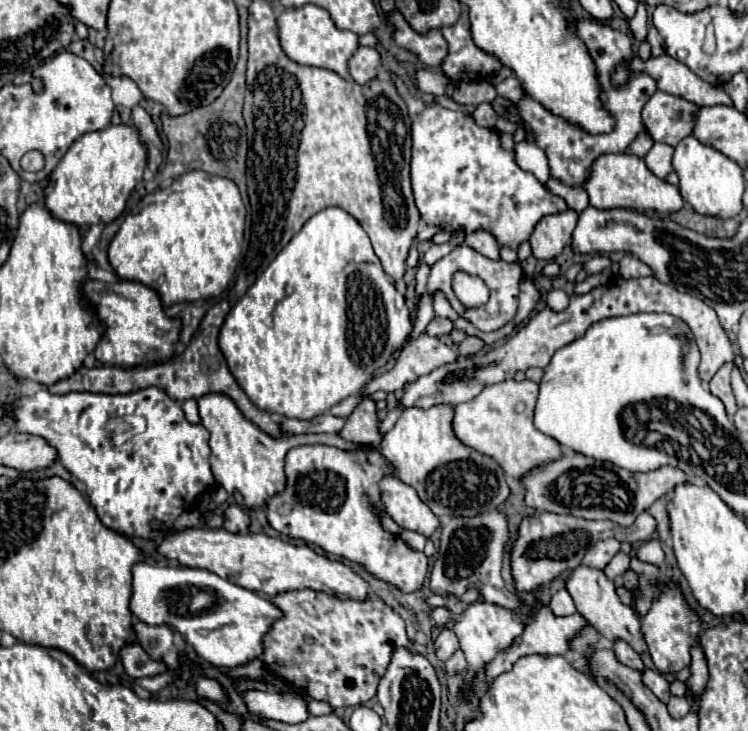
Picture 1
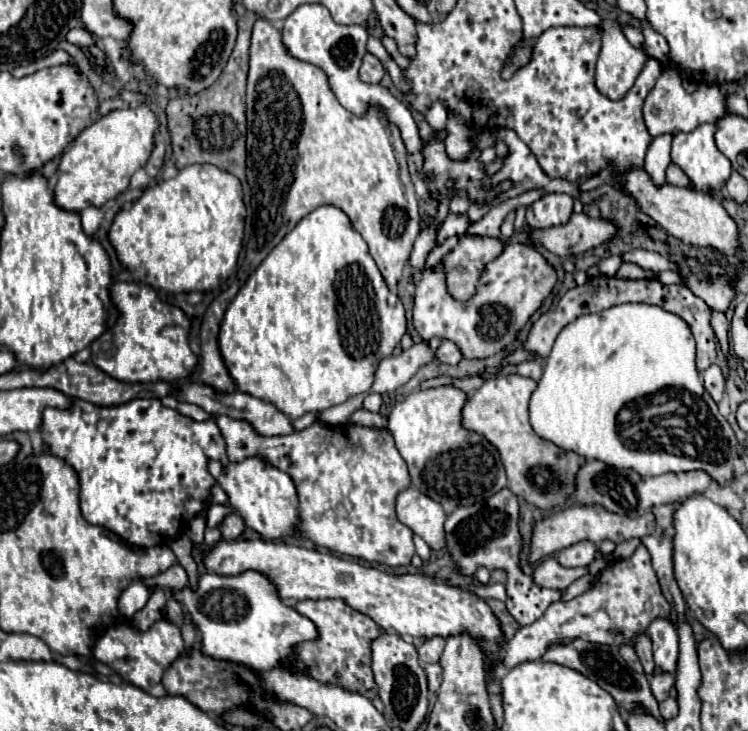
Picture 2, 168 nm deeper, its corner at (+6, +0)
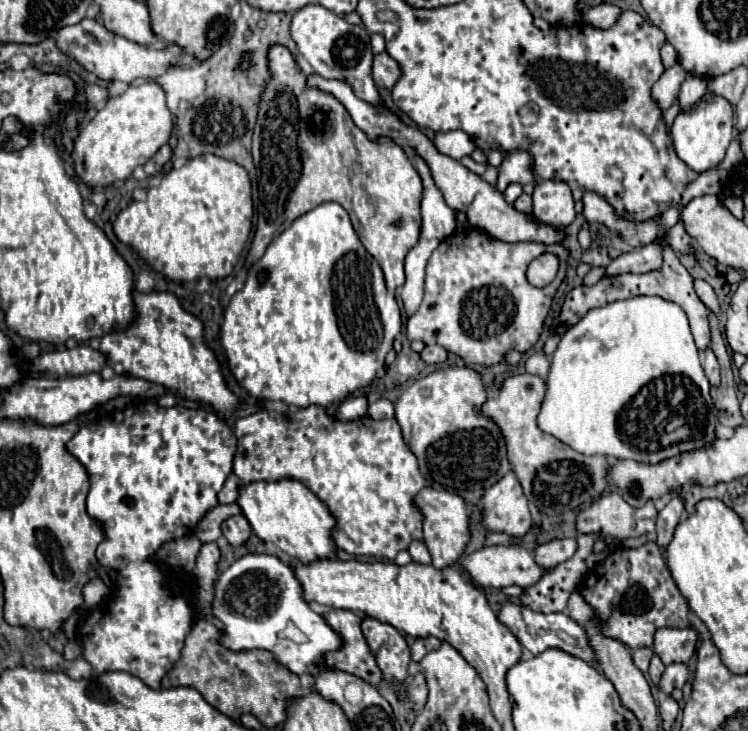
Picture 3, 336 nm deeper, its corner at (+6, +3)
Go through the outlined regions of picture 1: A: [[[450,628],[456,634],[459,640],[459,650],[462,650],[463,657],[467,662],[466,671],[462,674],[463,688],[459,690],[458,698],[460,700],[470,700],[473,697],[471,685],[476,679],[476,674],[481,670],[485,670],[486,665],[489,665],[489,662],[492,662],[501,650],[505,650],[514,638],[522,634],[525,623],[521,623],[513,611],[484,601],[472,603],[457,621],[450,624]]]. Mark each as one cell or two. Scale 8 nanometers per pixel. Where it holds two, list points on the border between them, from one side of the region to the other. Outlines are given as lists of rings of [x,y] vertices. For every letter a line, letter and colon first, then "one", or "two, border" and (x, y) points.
A: one

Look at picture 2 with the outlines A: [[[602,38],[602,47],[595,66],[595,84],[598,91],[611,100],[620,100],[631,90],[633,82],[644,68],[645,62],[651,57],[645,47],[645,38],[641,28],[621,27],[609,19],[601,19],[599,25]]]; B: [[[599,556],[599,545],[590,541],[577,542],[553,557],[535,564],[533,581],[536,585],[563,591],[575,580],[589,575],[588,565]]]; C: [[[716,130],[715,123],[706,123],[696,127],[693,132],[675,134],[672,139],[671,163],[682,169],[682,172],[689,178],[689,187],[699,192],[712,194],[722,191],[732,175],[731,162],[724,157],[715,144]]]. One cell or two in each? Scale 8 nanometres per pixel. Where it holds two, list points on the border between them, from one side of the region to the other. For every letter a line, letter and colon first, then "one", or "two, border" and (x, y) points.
A: two, border (623, 27), (622, 30), (625, 37), (636, 47), (643, 47)
B: two, border (556, 556), (556, 560), (566, 567), (587, 567)
C: one

